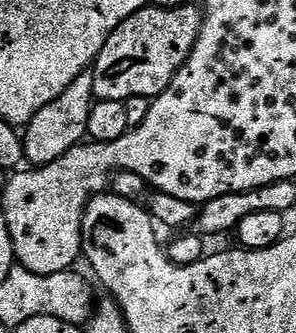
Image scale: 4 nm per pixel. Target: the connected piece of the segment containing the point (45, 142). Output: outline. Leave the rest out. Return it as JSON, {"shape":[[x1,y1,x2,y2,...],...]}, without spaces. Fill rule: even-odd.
{"shape":[[90,71,80,73,56,101,44,105,32,117,32,121,25,124,24,138,22,141,22,153,25,162,31,168,43,167,68,153,68,149,79,146,87,138,88,117,92,113,96,100,94,97,94,76],[30,162,30,163,29,163]]}

